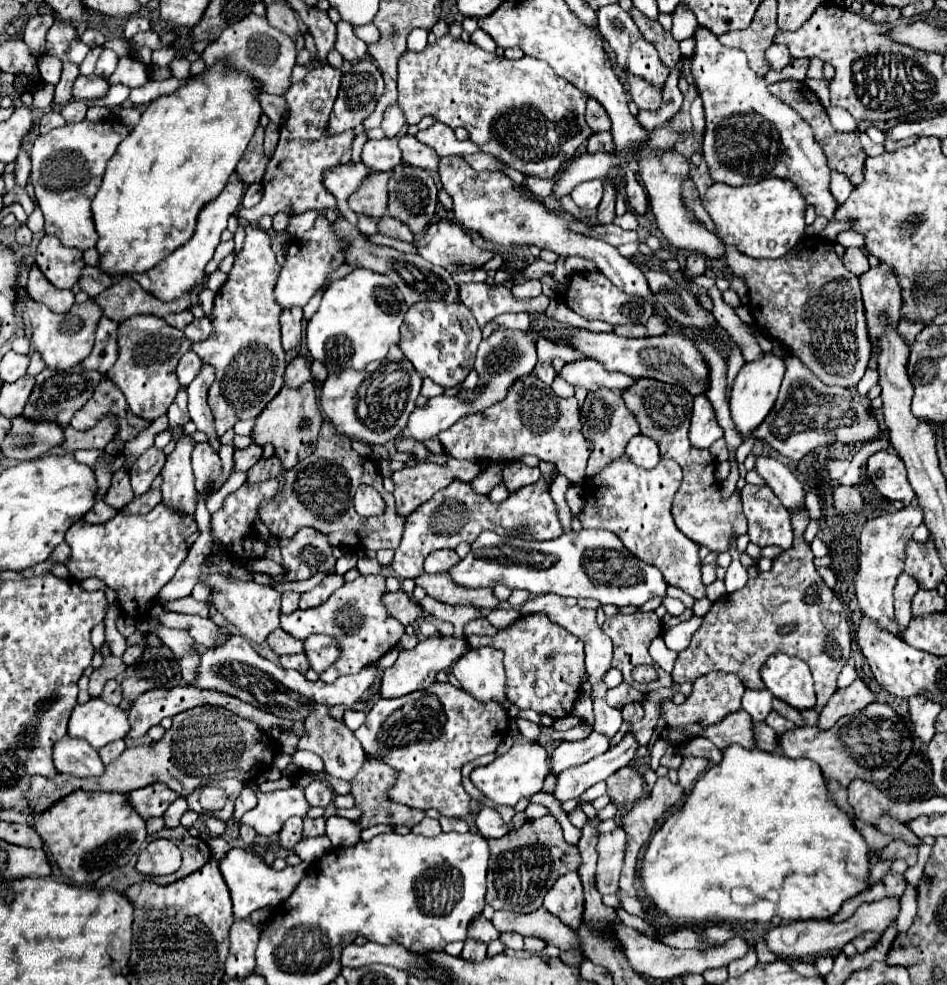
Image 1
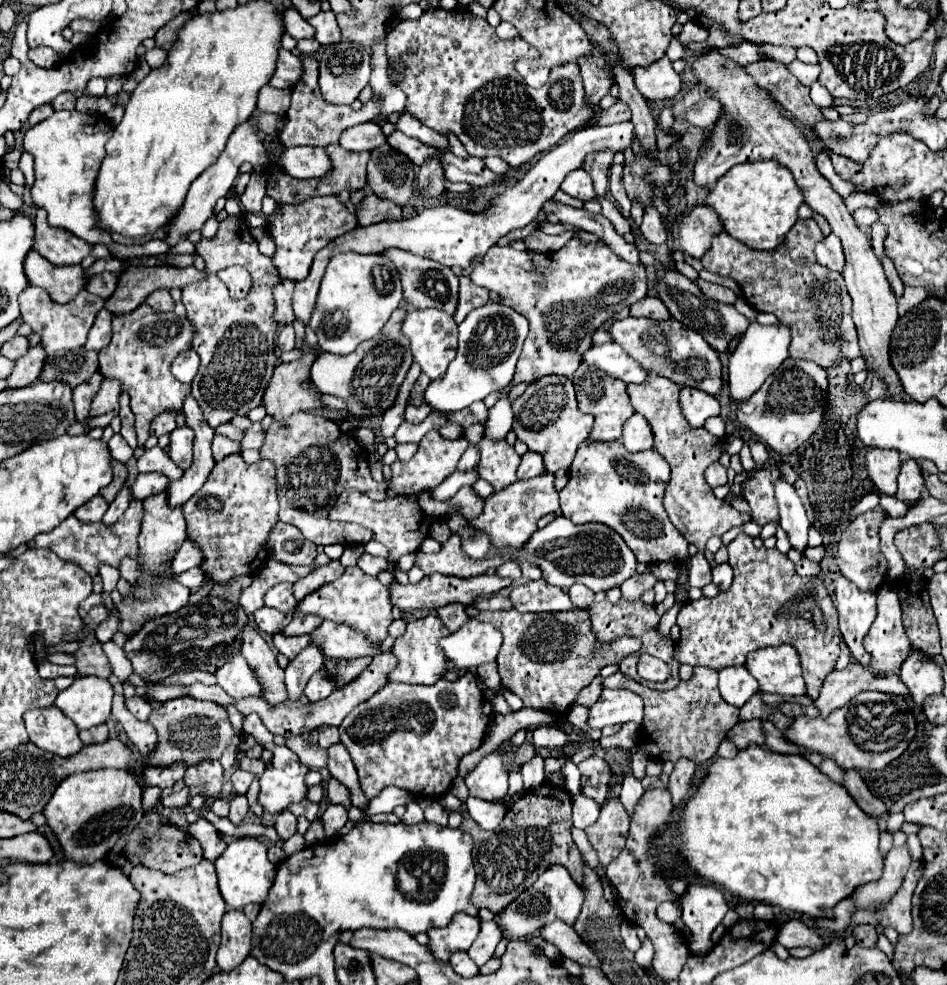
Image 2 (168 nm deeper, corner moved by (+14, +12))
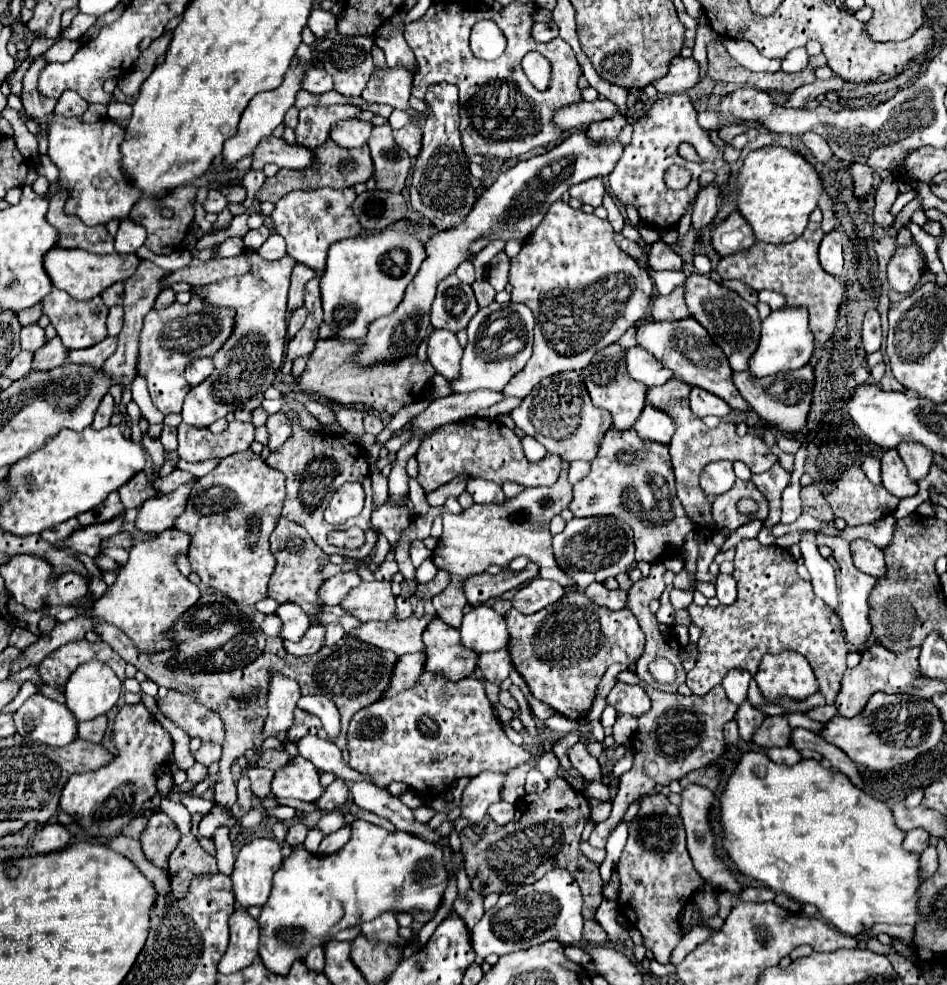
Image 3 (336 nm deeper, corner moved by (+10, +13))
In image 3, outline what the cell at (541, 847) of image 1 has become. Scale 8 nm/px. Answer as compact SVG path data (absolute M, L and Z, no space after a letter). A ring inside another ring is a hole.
M552 778L548 790L542 794L524 794L516 802L516 816L508 824L496 826L496 822L488 822L484 828L486 836L478 842L472 842L460 834L466 874L472 882L472 888L482 894L516 892L518 888L540 880L546 870L564 868L580 886L584 898L582 916L586 920L594 918L602 902L602 878L598 874L598 864L590 862L580 852L580 834L588 820L590 802L564 778Z

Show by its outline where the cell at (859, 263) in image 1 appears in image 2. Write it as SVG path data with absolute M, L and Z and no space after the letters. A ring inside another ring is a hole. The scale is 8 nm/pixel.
M830 233L826 239L822 239L816 245L816 259L820 261L820 265L832 271L844 269L844 249L840 245L840 239L834 233Z

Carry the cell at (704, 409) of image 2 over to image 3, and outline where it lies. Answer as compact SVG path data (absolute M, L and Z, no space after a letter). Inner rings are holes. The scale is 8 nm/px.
M696 386L690 392L690 408L700 418L702 416L708 416L708 414L714 414L718 418L724 418L732 410L722 398L718 398L716 394L712 394L712 392L704 390L704 388L696 388Z

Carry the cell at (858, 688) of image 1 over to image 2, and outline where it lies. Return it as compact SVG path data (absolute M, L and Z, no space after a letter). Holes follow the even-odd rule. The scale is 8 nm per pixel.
M884 585L876 593L878 597L878 617L870 627L870 633L864 639L864 648L872 657L872 665L862 667L860 663L852 663L842 671L832 671L820 689L820 697L814 701L816 709L820 711L820 717L828 717L830 711L844 707L850 699L854 699L862 691L882 691L882 693L896 693L896 695L908 695L906 685L900 681L898 671L904 659L908 657L912 645L908 637L904 635L904 627L900 621L900 599L892 585Z

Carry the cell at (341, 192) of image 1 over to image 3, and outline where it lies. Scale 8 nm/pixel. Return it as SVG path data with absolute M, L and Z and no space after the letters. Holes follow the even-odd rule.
M268 136L260 140L256 146L256 152L252 152L252 170L262 170L264 164L274 162L280 168L292 168L302 170L314 162L314 152L304 146L288 146L282 138Z

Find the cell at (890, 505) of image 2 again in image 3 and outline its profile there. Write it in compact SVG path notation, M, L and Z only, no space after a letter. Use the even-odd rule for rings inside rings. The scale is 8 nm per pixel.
M870 456L862 462L862 470L872 480L872 484L880 484L880 456Z

